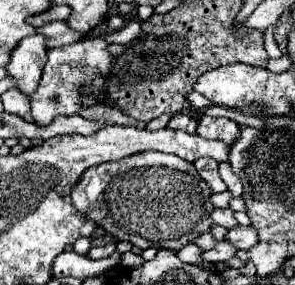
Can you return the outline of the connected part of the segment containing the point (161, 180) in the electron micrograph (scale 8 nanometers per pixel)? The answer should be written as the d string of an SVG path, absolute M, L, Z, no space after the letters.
M157 151L91 167L83 175L83 183L73 189L73 205L119 241L129 241L141 249L165 247L173 251L209 231L213 225L209 215L215 209L209 197L211 189L193 163Z

